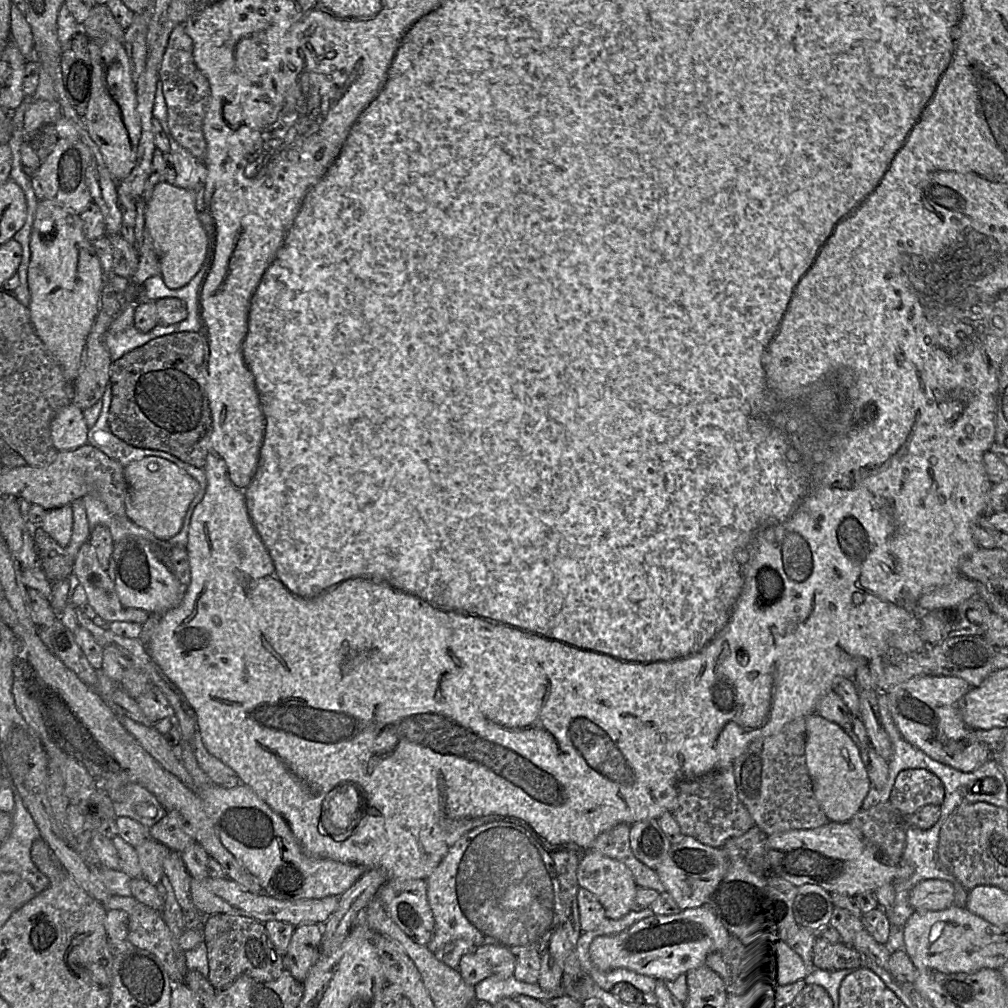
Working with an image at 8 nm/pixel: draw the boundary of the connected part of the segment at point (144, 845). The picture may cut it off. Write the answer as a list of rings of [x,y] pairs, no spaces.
[[[151,837],[137,845],[135,850],[142,869],[142,878],[156,885],[164,875],[163,863],[171,850]]]

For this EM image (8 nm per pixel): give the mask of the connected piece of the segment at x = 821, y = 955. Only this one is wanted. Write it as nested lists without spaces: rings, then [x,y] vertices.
[[[822,936],[815,937],[812,965],[815,969],[836,971],[863,967],[863,955],[853,946],[831,943]]]

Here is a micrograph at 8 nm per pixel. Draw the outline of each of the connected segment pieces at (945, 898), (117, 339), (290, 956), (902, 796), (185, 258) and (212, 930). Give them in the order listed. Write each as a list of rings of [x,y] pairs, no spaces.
[[[926,879],[910,891],[909,903],[914,911],[941,911],[953,905],[954,887],[942,879]]]
[[[157,325],[149,332],[140,332],[134,326],[120,333],[107,332],[105,336],[105,345],[109,351],[111,360],[114,362],[124,354],[141,347],[149,341],[172,333],[177,333],[177,325]]]
[[[321,924],[296,927],[286,954],[286,969],[297,981],[303,983],[311,967],[321,957],[322,937]]]
[[[913,768],[899,772],[891,790],[889,802],[909,817],[925,805],[941,806],[945,789],[942,781],[927,769]]]
[[[166,181],[158,183],[146,202],[144,226],[159,257],[161,276],[167,287],[178,289],[203,267],[209,266],[213,250],[213,224],[206,211],[196,207],[196,193]]]
[[[228,913],[206,916],[204,941],[209,964],[207,978],[216,991],[229,988],[242,975],[269,982],[277,979],[285,970],[283,956],[269,937],[265,923],[254,918]]]

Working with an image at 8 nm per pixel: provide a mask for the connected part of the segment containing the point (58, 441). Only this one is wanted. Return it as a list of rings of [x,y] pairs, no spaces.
[[[73,402],[62,408],[51,424],[51,438],[57,451],[75,450],[88,444],[88,432],[83,411]]]

